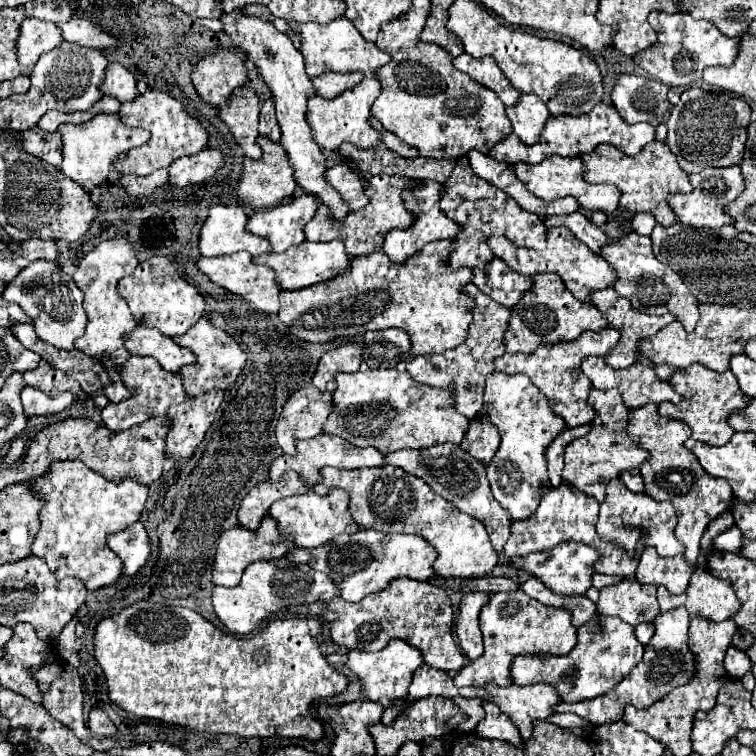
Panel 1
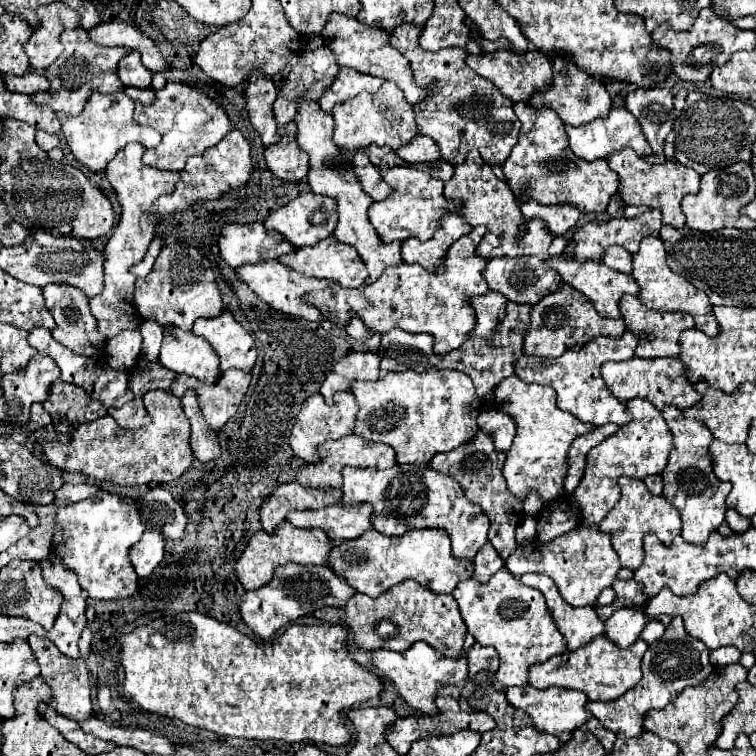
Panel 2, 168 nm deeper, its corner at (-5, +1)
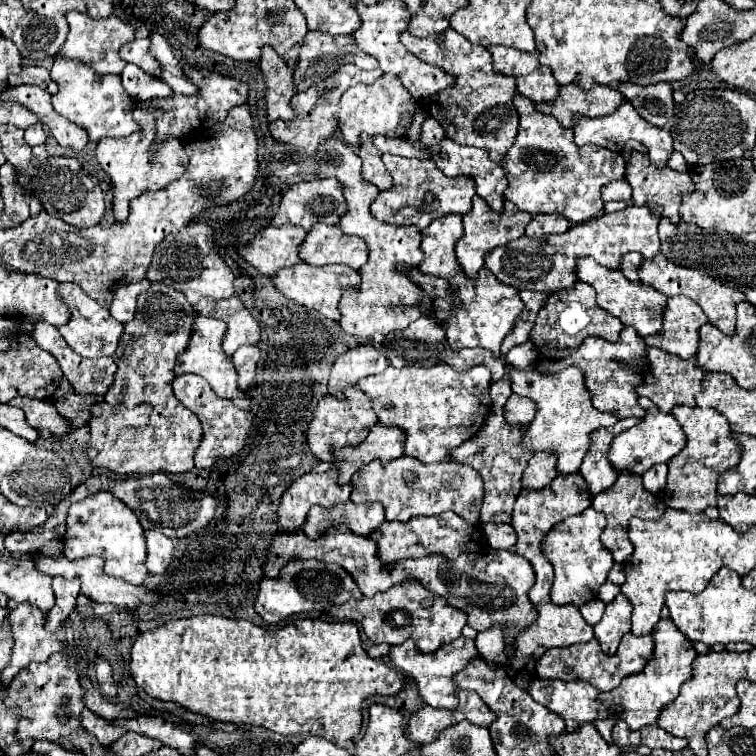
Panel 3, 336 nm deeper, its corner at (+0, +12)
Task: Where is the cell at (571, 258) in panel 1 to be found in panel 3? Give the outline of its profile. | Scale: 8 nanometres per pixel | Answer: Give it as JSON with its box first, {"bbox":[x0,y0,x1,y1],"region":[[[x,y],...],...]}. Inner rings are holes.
{"bbox":[575,258,665,338],"region":[[[581,258],[577,260],[575,274],[581,282],[587,282],[597,292],[597,304],[611,312],[615,318],[619,318],[625,326],[633,326],[641,338],[649,334],[657,334],[661,330],[661,308],[665,306],[665,296],[657,290],[649,288],[649,284],[643,282],[631,282],[627,280],[619,270],[609,270],[601,264],[597,264],[593,258]]]}

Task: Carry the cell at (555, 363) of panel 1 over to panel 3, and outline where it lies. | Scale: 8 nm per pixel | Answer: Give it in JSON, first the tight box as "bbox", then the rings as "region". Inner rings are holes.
{"bbox":[535,328,645,418],"region":[[[623,328],[621,336],[617,342],[607,342],[605,338],[585,338],[581,346],[577,348],[557,348],[553,350],[553,354],[545,356],[543,360],[537,360],[535,368],[541,374],[555,374],[561,372],[567,366],[577,366],[583,372],[583,380],[585,380],[585,388],[591,394],[591,402],[597,410],[601,412],[609,412],[617,418],[643,418],[645,410],[637,404],[637,394],[635,394],[635,386],[639,386],[643,382],[641,376],[641,362],[645,358],[645,342],[641,336],[637,336],[635,328]],[[617,360],[625,360],[629,362],[629,366],[621,368],[617,364]]]}

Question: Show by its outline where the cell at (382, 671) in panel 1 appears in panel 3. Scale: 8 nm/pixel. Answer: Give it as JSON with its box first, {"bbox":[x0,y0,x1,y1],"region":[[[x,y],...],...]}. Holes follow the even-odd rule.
{"bbox":[389,638,477,708],"region":[[[457,638],[453,640],[451,644],[445,644],[441,646],[439,650],[435,652],[419,652],[415,648],[415,644],[411,640],[399,644],[399,646],[391,646],[389,650],[389,662],[403,674],[407,674],[417,690],[419,690],[419,696],[425,700],[425,704],[433,706],[433,708],[457,708],[457,686],[453,686],[453,676],[473,658],[477,656],[477,648],[475,648],[475,642],[469,640],[469,638]]]}

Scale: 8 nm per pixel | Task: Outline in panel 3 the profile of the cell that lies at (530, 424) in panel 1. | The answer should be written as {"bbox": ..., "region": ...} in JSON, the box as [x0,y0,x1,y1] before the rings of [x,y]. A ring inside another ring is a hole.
{"bbox":[507,368,617,474],"region":[[[507,368],[509,372],[509,380],[511,380],[511,392],[531,398],[535,402],[535,418],[531,420],[531,424],[527,426],[525,434],[523,434],[523,448],[529,448],[529,452],[537,454],[541,450],[549,450],[555,452],[557,456],[557,464],[555,470],[557,474],[573,474],[577,472],[587,448],[589,448],[589,434],[597,428],[603,426],[613,426],[617,422],[615,416],[611,414],[603,414],[599,410],[593,408],[593,404],[589,404],[589,394],[583,388],[583,378],[581,378],[581,370],[579,368],[565,368],[561,372],[557,372],[555,376],[549,374],[539,374],[537,370],[515,370],[515,368]]]}

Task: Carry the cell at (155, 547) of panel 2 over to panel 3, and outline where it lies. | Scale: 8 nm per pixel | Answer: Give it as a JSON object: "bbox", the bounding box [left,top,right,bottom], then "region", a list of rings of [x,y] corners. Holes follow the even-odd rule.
{"bbox":[145,530,173,574],"region":[[[145,530],[147,542],[147,570],[151,574],[163,574],[173,558],[173,542],[159,530]]]}

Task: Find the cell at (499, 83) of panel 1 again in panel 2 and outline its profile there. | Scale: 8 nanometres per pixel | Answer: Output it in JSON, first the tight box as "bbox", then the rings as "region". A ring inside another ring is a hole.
{"bbox":[466,51,552,101],"region":[[[496,51],[488,55],[468,55],[466,63],[484,79],[492,81],[506,97],[516,101],[530,101],[534,93],[548,91],[552,85],[552,65],[542,51],[526,51],[526,55],[514,55],[508,51]]]}

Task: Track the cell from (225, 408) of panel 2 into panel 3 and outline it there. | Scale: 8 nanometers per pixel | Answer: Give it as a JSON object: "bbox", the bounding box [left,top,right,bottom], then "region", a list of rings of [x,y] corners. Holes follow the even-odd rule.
{"bbox":[233,346,261,390],"region":[[[241,346],[235,354],[233,354],[233,364],[235,364],[235,372],[239,376],[239,388],[247,390],[253,380],[255,380],[255,366],[259,360],[261,352],[257,346]]]}

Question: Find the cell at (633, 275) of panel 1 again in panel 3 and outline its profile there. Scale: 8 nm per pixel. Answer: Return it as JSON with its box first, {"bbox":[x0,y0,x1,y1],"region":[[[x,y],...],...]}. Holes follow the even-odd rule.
{"bbox":[639,252,745,334],"region":[[[659,252],[653,260],[643,260],[641,262],[641,266],[639,266],[639,278],[641,278],[641,282],[653,286],[657,292],[661,292],[665,296],[683,294],[683,296],[695,300],[703,308],[703,312],[707,314],[707,318],[709,318],[711,324],[715,324],[725,334],[733,334],[735,332],[735,304],[741,302],[741,300],[745,300],[745,296],[741,292],[733,290],[733,288],[723,286],[713,276],[701,274],[697,270],[675,266],[673,262],[667,262],[667,258]]]}

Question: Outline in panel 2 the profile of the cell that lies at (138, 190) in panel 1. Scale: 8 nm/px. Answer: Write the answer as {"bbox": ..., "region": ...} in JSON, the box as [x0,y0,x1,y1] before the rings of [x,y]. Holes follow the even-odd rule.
{"bbox":[90,145,180,337],"region":[[[126,145],[116,153],[116,157],[106,165],[106,179],[110,181],[112,189],[116,191],[118,203],[122,207],[120,223],[114,229],[108,245],[104,247],[104,291],[90,299],[90,309],[98,319],[98,331],[104,337],[114,337],[124,329],[136,327],[136,313],[134,313],[134,281],[136,277],[130,273],[130,267],[144,259],[146,247],[154,237],[154,225],[150,219],[150,207],[160,195],[174,193],[176,183],[180,181],[178,173],[172,171],[154,171],[152,167],[142,163],[144,145]]]}

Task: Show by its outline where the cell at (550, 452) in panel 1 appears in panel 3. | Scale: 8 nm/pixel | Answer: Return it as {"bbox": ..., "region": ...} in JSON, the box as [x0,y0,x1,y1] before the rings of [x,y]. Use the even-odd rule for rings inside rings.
{"bbox":[577,418,641,494],"region":[[[625,418],[625,420],[619,420],[613,428],[599,428],[597,432],[593,432],[589,452],[585,454],[585,460],[581,462],[581,468],[577,470],[583,476],[583,480],[587,482],[591,494],[599,494],[601,490],[609,488],[617,478],[617,472],[613,470],[613,466],[607,460],[607,450],[609,450],[613,436],[617,436],[619,432],[623,432],[639,422],[641,422],[639,418]]]}

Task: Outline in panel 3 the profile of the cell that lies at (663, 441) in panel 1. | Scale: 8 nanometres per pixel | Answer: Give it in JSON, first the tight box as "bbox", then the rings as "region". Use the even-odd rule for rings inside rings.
{"bbox":[661,406,739,514],"region":[[[675,406],[671,410],[675,420],[681,424],[687,444],[685,452],[679,452],[673,460],[669,460],[667,486],[661,492],[661,500],[669,508],[677,508],[689,514],[699,514],[709,506],[717,506],[717,476],[723,470],[733,468],[739,462],[739,444],[731,438],[729,424],[725,416],[721,416],[713,408],[689,408]]]}

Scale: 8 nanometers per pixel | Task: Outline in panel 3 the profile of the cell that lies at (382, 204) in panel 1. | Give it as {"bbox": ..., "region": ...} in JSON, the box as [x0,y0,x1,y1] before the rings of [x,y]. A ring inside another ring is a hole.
{"bbox":[371,154,475,228],"region":[[[383,154],[383,164],[393,176],[393,188],[379,192],[371,204],[371,212],[377,220],[395,226],[417,226],[425,228],[431,220],[445,214],[467,214],[471,208],[471,198],[475,196],[475,182],[469,176],[447,178],[433,160],[421,162],[415,158],[401,158],[393,154]]]}

